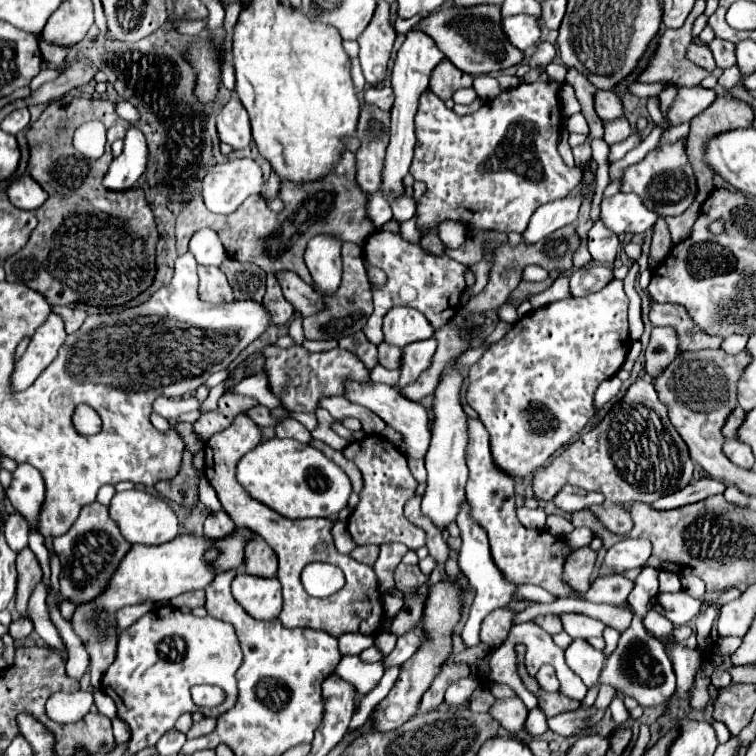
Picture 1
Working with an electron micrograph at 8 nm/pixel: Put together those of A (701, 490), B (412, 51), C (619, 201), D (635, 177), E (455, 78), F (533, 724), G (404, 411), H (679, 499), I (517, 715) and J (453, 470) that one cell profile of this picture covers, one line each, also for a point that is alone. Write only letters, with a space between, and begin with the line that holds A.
A H
B
C
D
E
F
G
I
J

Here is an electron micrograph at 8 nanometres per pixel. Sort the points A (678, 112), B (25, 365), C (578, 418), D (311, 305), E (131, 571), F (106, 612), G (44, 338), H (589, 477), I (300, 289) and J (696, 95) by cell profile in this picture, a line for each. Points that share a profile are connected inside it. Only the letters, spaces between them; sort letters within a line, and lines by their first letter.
A J
B G
C
D I
E F
H

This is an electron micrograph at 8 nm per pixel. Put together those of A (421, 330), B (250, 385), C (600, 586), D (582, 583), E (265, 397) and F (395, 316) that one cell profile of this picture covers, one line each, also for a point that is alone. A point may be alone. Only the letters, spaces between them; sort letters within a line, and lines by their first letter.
A F
B E
C
D

